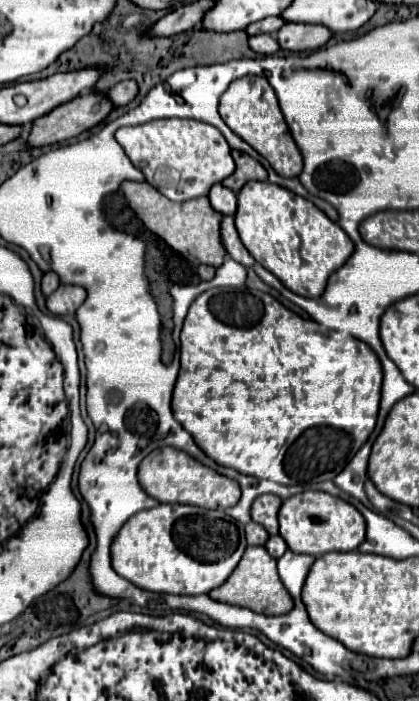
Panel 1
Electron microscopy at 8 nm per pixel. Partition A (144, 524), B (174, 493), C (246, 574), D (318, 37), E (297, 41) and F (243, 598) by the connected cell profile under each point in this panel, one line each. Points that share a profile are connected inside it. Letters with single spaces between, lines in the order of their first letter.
A
B
C F
D E

